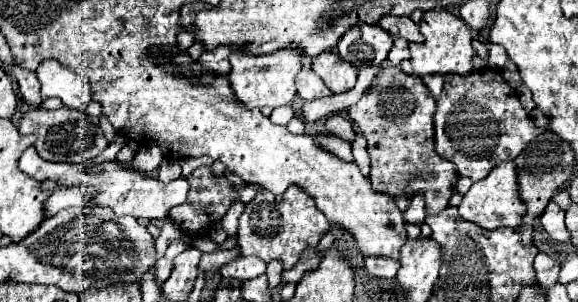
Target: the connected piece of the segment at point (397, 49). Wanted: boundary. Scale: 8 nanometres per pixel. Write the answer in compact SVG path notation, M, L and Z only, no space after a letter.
M402 38L394 40L394 46L392 46L390 54L388 54L388 60L390 60L394 66L398 66L398 64L400 64L402 60L406 60L406 58L410 58L408 42L406 40L402 40Z

